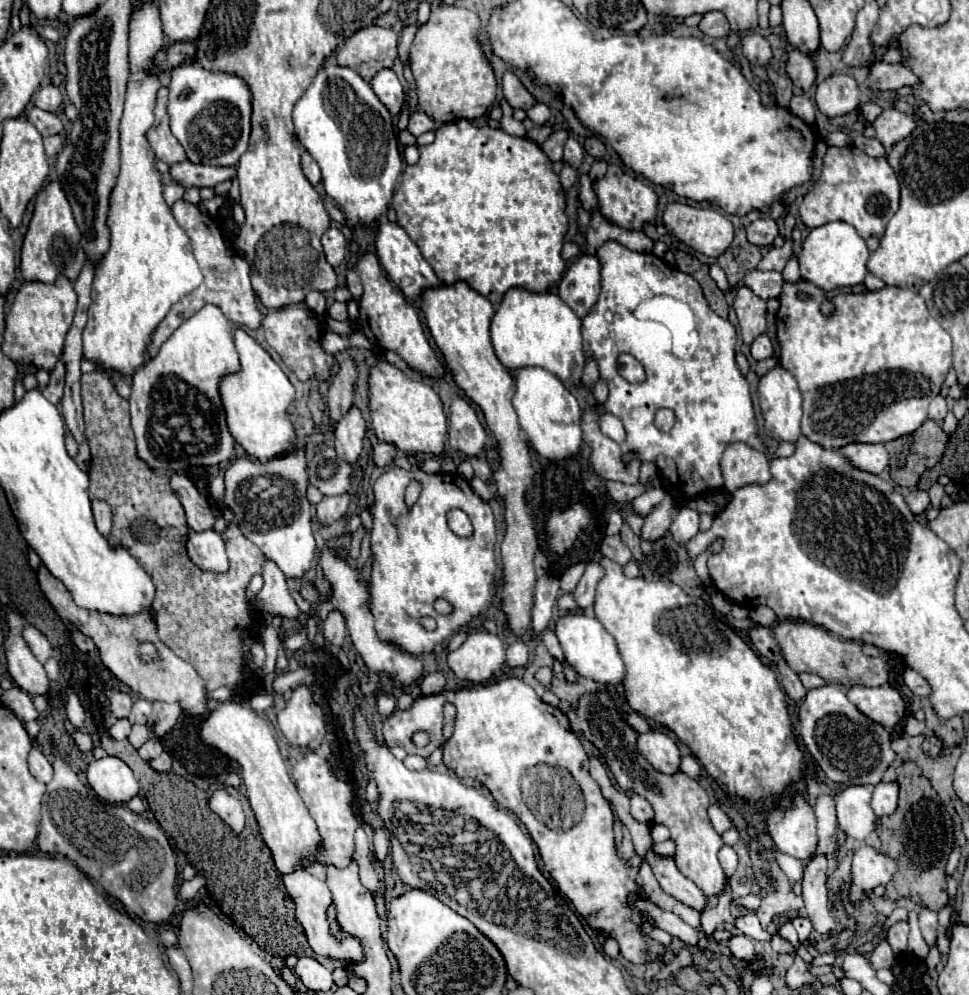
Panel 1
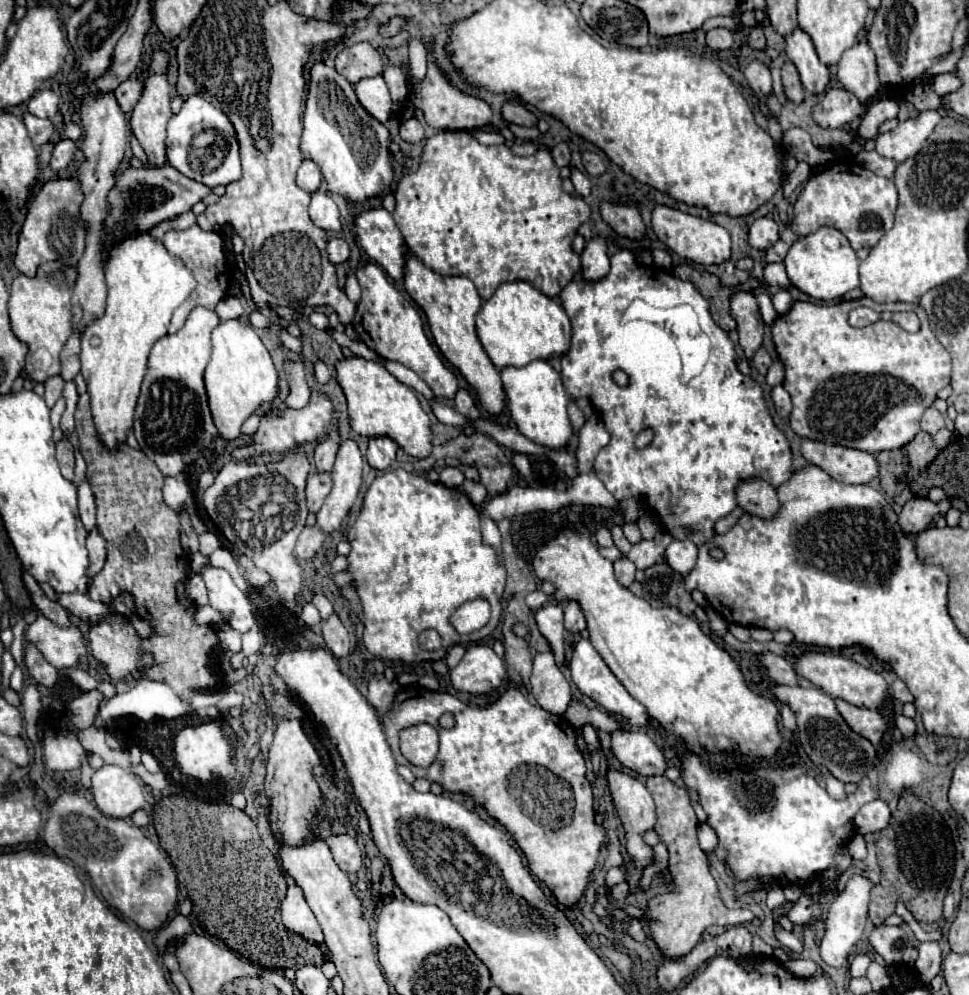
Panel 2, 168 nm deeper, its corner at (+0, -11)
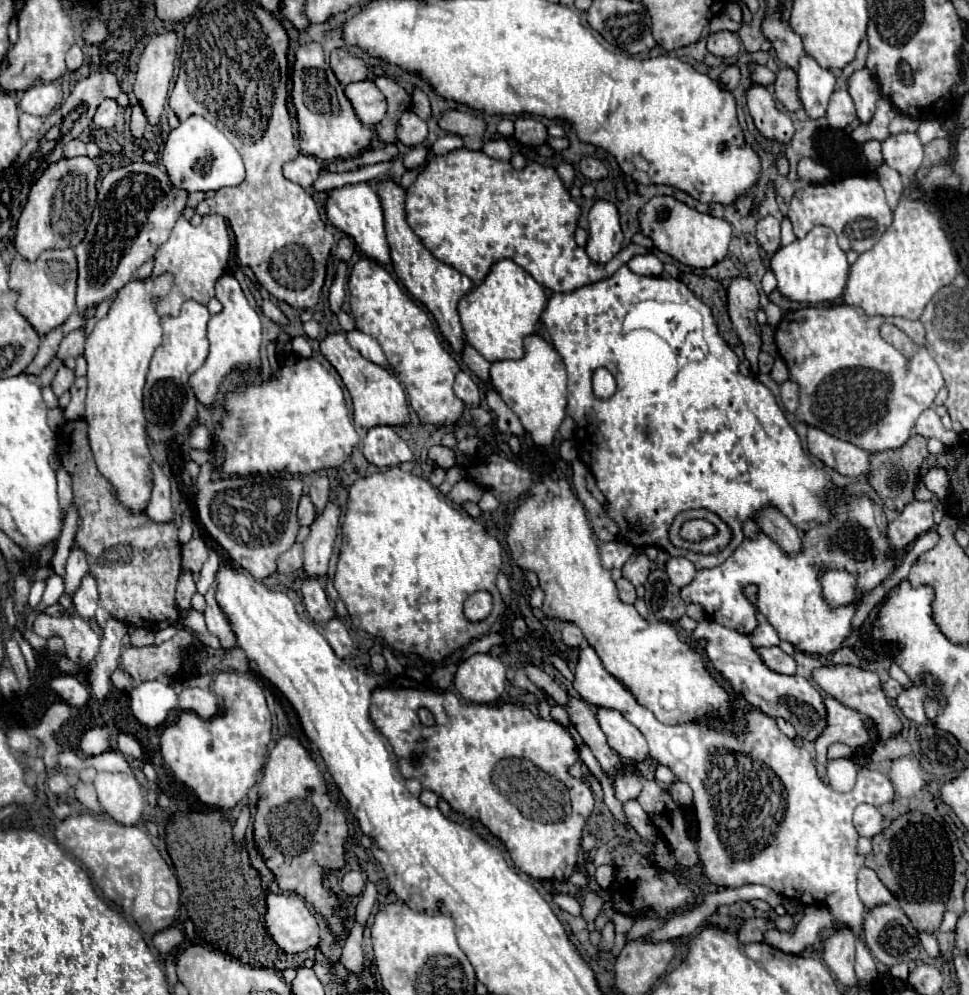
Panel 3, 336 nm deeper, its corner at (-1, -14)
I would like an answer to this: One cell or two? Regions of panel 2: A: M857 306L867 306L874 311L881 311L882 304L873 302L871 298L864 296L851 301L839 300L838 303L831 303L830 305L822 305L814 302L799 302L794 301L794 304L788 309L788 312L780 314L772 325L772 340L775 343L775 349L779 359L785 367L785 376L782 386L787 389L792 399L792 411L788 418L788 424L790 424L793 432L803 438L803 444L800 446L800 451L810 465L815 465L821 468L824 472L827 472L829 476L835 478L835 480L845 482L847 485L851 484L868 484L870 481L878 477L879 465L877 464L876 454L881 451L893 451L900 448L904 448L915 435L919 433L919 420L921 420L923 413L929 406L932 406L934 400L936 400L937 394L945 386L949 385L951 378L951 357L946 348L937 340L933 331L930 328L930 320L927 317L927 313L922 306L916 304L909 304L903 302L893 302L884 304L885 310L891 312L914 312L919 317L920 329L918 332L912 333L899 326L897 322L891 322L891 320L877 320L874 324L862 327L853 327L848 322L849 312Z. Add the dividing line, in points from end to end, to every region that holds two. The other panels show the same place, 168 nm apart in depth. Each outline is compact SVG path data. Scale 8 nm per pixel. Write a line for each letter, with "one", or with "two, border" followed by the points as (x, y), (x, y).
A: two, border (803, 439), (808, 437), (827, 443), (855, 447), (875, 455)

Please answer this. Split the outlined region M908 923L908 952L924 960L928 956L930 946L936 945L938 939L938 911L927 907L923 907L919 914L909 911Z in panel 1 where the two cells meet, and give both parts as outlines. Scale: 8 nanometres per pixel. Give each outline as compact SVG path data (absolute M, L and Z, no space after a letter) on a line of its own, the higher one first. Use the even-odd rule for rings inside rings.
M923 907L918 914L918 924L922 933L922 937L929 946L936 945L938 939L938 911Z
M915 911L908 912L909 938L908 952L914 954L917 958L924 960L928 955L930 946L925 942L918 924L918 914Z

